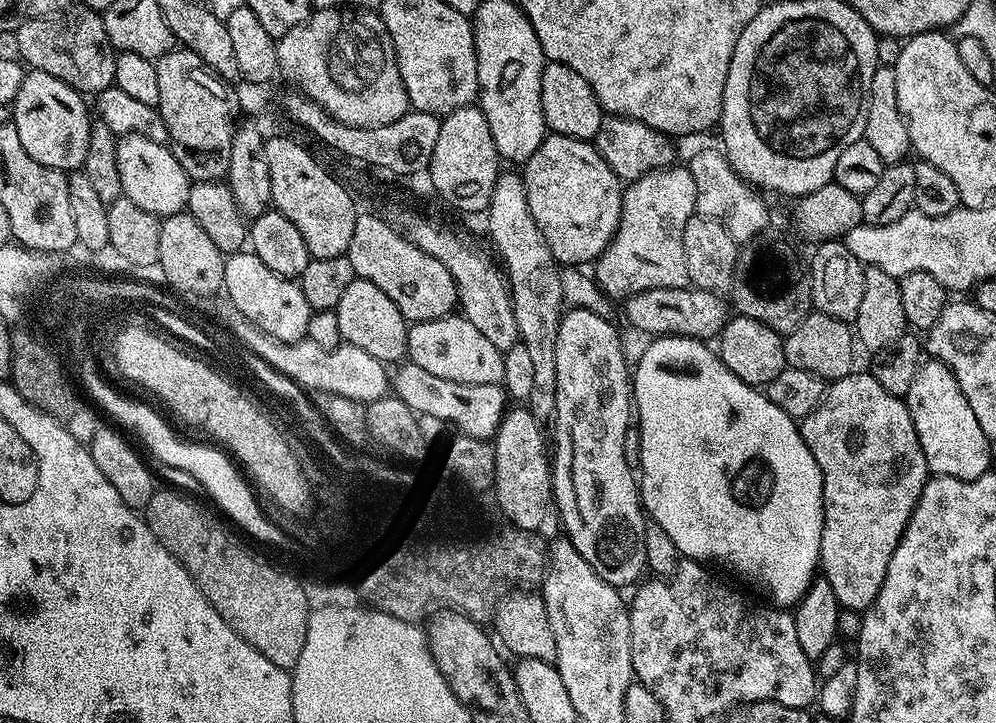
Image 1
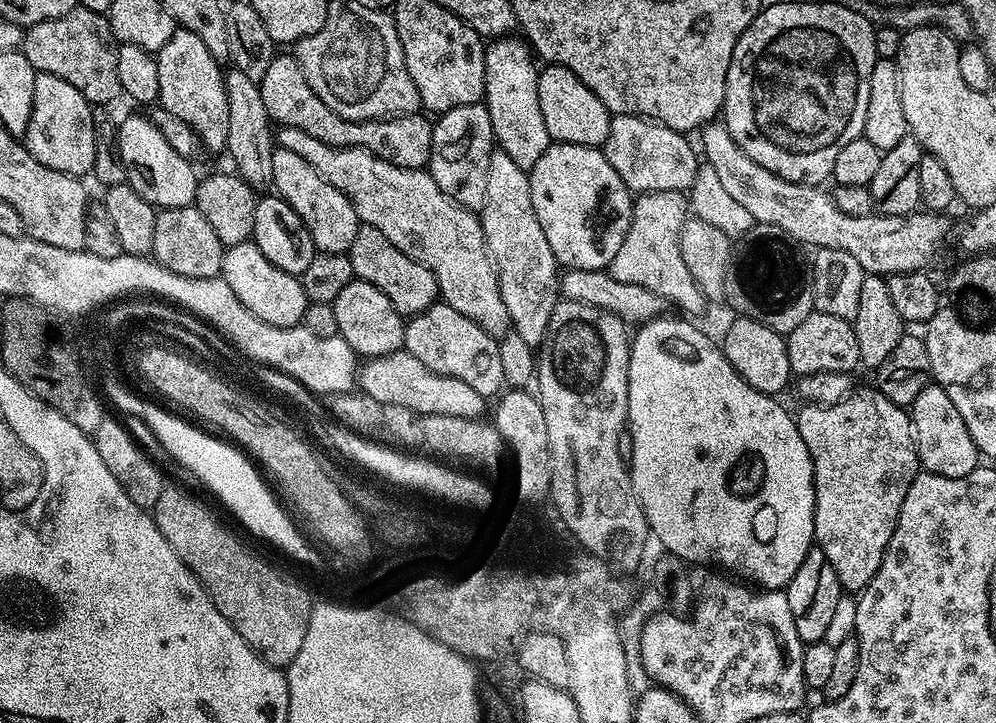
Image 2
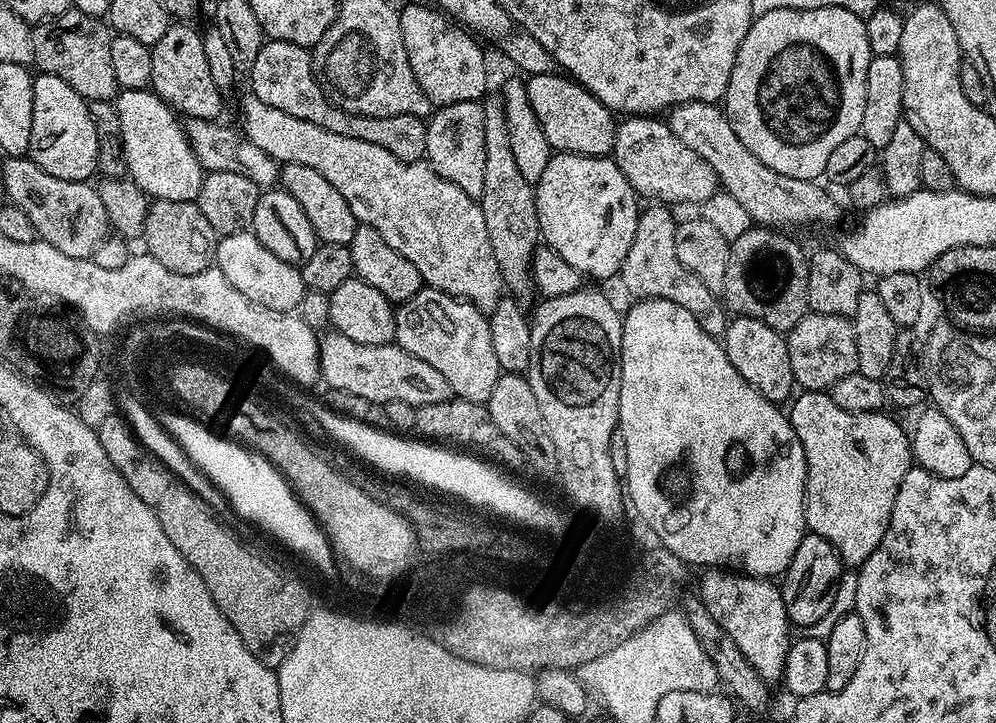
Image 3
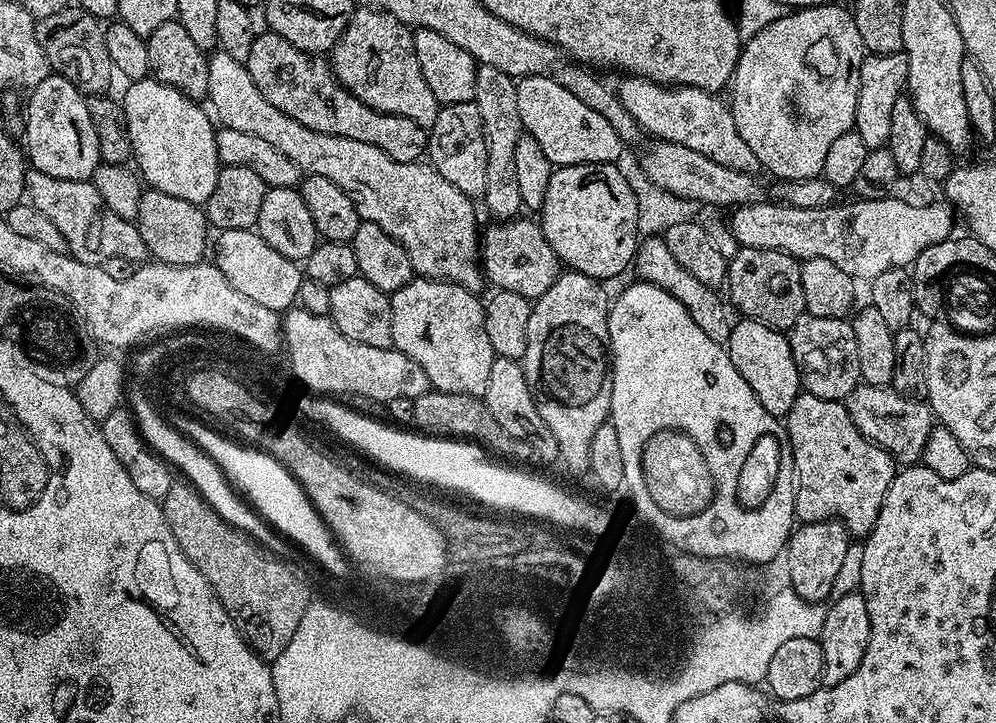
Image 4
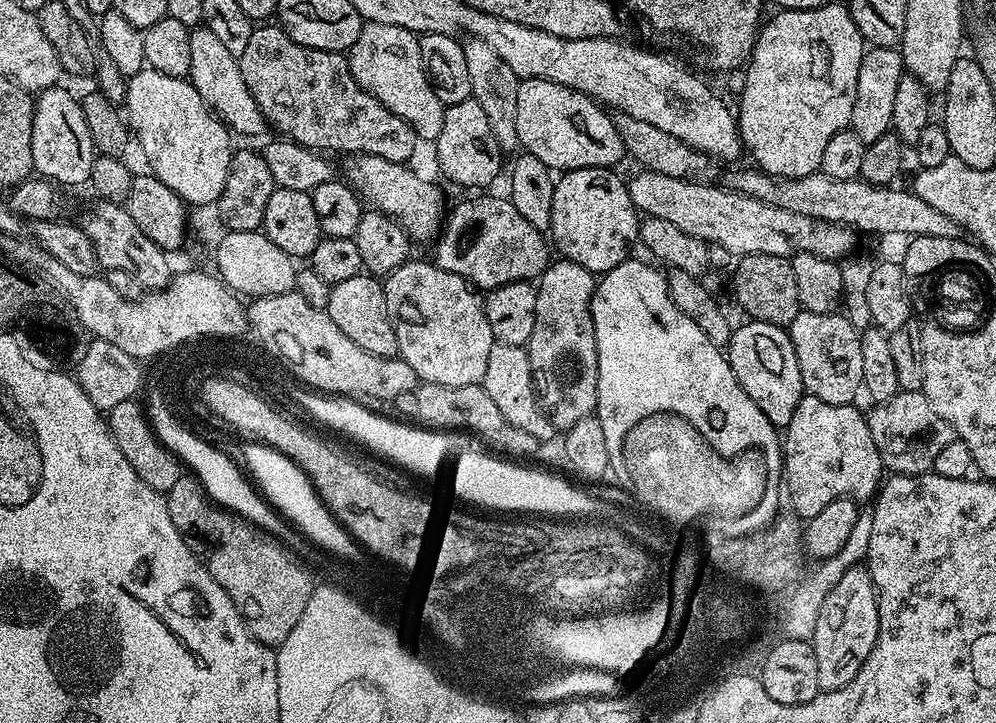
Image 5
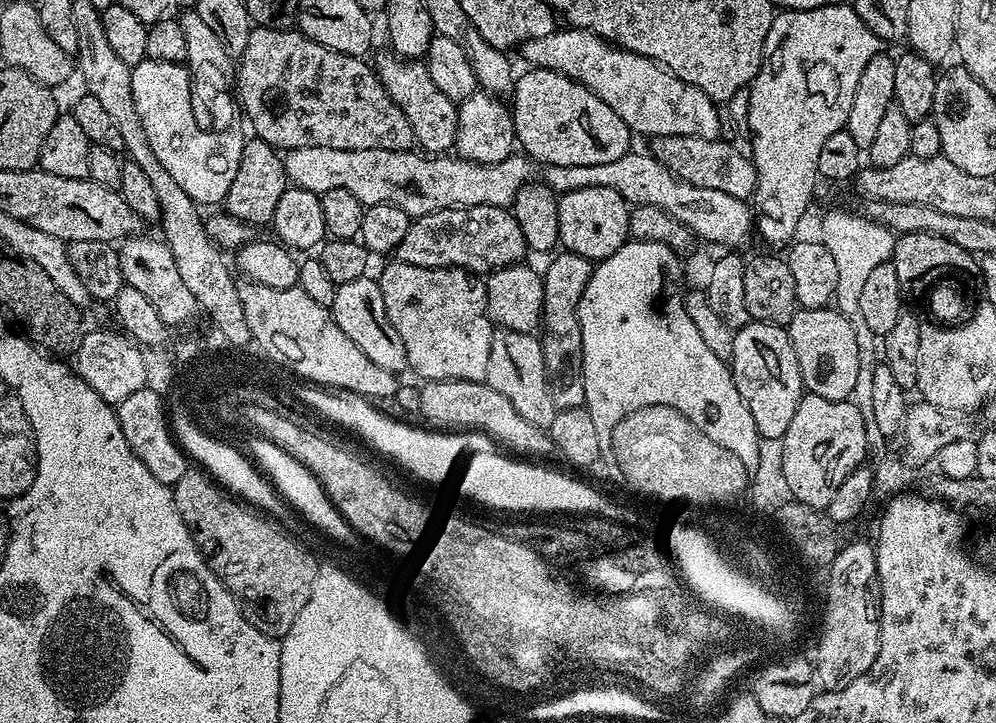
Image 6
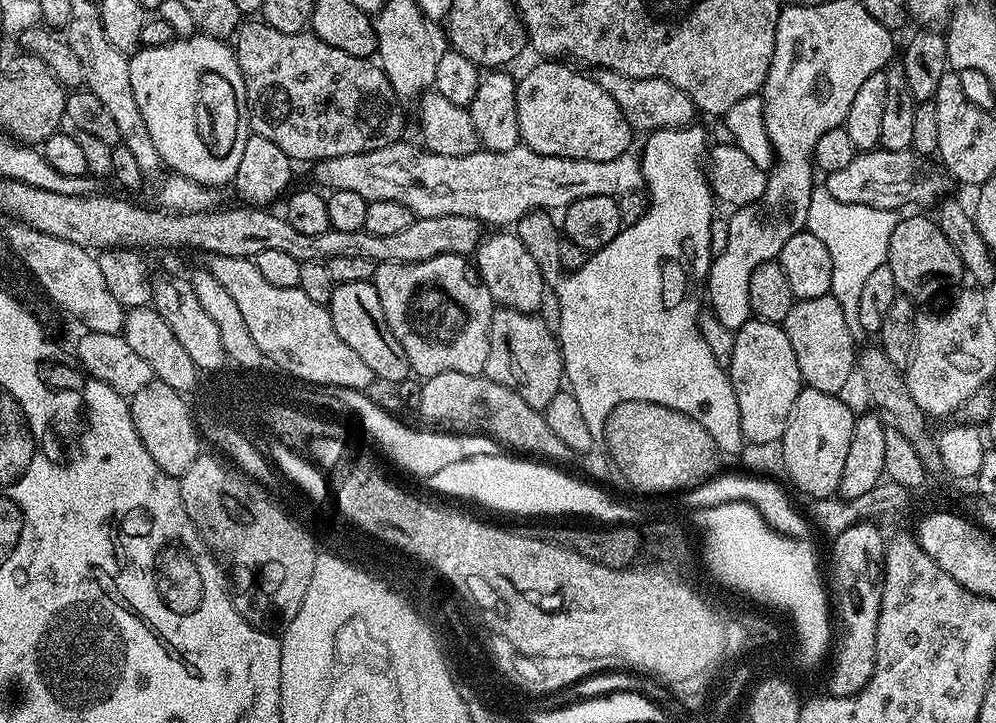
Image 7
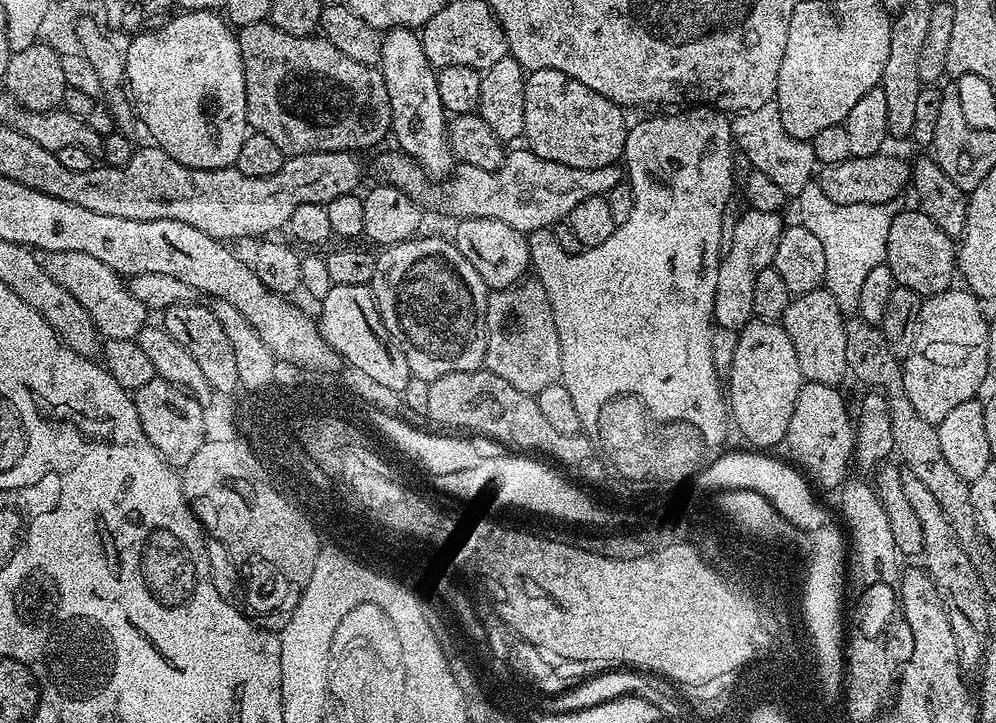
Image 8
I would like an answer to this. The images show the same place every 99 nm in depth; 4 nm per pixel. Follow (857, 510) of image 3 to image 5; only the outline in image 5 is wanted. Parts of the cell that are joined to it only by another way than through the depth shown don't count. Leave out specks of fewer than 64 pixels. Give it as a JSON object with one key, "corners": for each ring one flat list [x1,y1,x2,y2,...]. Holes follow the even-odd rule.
{"corners":[[807,394,798,402,798,410,794,410,794,418,790,418,787,428,783,429,782,432,782,480,786,485,787,499,788,496,792,499,791,511,795,513,795,515,801,518,812,517,818,514,818,512,822,510,822,508,830,501,836,500,840,497,849,497,856,502,863,502,862,500,868,499,868,501,871,501,873,497,877,495,886,469,884,463,882,462,882,458,880,457,878,446,874,446,874,438,868,429,868,422,865,413,863,411,860,413,856,407,857,405,855,403,831,404,830,402,822,402,818,398,814,398,813,396,809,396]]}

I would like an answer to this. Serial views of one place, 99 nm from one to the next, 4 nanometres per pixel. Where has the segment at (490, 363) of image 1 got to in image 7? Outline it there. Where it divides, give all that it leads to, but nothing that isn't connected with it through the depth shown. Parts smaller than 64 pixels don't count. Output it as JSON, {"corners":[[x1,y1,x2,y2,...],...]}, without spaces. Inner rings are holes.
{"corners":[[442,254,413,264,377,264,374,283,386,322,406,350,408,367,417,377,450,370,475,376,483,373,494,301,480,273,465,257]]}

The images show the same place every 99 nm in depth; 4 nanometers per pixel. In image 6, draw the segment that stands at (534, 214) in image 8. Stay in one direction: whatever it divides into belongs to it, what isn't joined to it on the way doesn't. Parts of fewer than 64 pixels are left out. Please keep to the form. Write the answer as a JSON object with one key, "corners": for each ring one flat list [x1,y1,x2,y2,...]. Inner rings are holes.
{"corners":[[330,146,290,148,283,153,282,159,284,173,293,188,317,194,345,188,366,206,393,204,413,218,447,208,508,208,521,186,533,179,534,169,533,161,523,154,507,156,497,164,479,164,452,154,436,154,429,158,416,150,330,150],[629,150,615,162,602,162,598,166,547,166,543,169,542,180,556,194,582,190,582,186,610,186,610,190,618,190,618,194,622,194,628,205,658,206,658,210,666,210,666,214,678,218,678,222,685,224,701,241,722,242,729,250,736,250,739,244,746,243,751,236,754,236,754,212,753,209,751,212,747,208,749,205,745,201,730,198,730,194,722,194,722,190,706,190,702,186,690,186,670,174,670,170,659,164,655,156,647,151,644,151,645,153,636,151]]}

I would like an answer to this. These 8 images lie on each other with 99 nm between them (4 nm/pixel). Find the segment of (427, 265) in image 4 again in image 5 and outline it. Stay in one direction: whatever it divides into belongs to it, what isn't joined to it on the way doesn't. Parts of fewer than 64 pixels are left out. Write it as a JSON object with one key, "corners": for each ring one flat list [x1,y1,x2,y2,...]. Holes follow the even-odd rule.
{"corners":[[203,26,191,29,190,64,187,79,191,80,209,109,219,116,237,137,260,136,264,131,269,131,268,121,264,119,262,110,258,110,258,102,254,102,254,94,250,94,242,78,239,59,230,54,226,46,222,46,222,41,214,35,214,30],[352,154,345,160,348,161,344,164,343,179,351,184,357,196,369,209,398,221,404,227,409,241,435,241,446,219,446,204,444,208,444,196,438,185,423,180,418,173,411,172,411,167,395,164,386,158]]}

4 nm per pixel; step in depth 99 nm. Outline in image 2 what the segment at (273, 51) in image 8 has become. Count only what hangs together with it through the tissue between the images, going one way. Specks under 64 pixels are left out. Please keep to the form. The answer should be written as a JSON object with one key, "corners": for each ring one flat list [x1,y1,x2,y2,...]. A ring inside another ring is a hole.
{"corners":[[283,54,273,56,270,66,266,69,266,74,262,74,262,78,258,83,262,94,262,102,266,105,266,114,280,128,302,130,306,134,311,134,314,138,318,138,318,142,326,142,326,146,365,148,370,154,374,154,399,168,427,169,430,146,432,145,433,125,433,121,427,115,420,112,407,112,405,116,390,116,386,120,347,120,342,118,342,114,334,114,334,110,330,110,330,106,326,106,326,102,322,102,322,98,318,98,318,94,314,94,314,90,310,90,310,82,306,82,299,62,296,61,295,55,292,54,288,54,288,56,283,56]]}

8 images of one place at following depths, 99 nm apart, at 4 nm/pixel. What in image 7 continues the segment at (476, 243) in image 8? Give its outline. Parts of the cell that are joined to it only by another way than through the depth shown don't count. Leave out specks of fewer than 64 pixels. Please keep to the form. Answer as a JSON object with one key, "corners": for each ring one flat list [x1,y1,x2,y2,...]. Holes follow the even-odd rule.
{"corners":[[496,230,493,232,496,232,493,236,485,235,481,239,480,246,474,253,474,267,480,273,486,290,490,290,493,301,499,307,513,308,519,312,539,313,540,307,544,304,546,285,538,262,534,262,530,250,522,246,515,231]]}

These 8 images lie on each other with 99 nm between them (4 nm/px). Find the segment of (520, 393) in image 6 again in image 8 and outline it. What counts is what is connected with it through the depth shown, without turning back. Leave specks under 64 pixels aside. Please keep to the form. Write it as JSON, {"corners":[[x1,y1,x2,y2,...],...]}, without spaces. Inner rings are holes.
{"corners":[[525,278,518,284,510,285,509,288,489,291,484,329,486,330,486,354,483,367,487,371,498,374,498,378,510,382,514,390,535,394,560,380,562,346,558,342,558,326,554,326,554,310,550,310,550,298,546,298,546,290,540,280]]}

